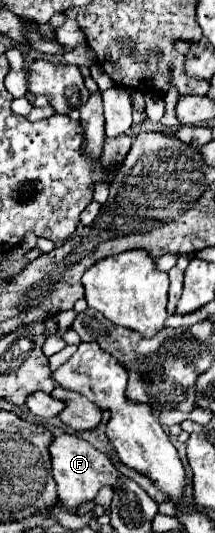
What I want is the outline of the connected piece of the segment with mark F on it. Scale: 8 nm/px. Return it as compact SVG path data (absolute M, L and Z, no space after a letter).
M69 433L55 437L55 441L51 443L51 469L57 481L59 503L63 505L65 511L77 511L77 507L85 503L93 503L101 487L105 485L115 487L119 485L121 479L121 471L113 465L113 461L105 453L95 449L85 439Z

